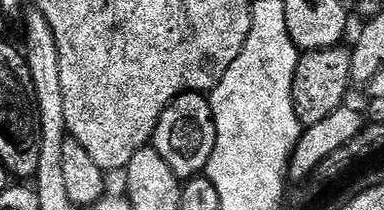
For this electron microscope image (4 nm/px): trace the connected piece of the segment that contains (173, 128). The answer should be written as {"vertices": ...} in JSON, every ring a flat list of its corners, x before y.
{"vertices":[[203,93,179,94,162,112,152,134,151,147,170,164,181,180,203,175,214,152,216,125,212,119,211,101]]}

